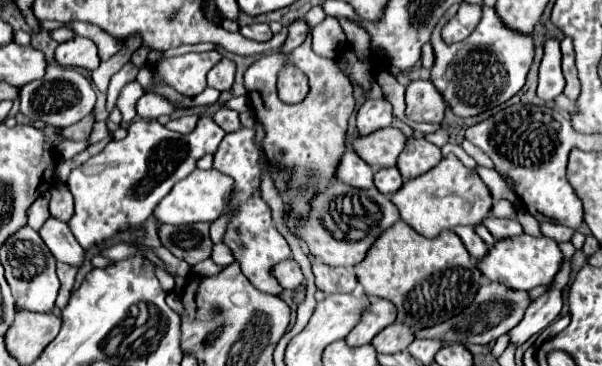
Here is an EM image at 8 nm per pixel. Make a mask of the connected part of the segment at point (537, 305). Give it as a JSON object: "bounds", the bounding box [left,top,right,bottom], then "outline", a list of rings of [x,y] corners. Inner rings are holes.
{"bounds":[508,242,576,346],"outline":[[[562,242],[560,248],[564,250],[564,258],[566,260],[564,260],[562,270],[556,274],[556,278],[552,282],[552,288],[546,294],[542,294],[538,300],[534,300],[530,304],[530,308],[526,310],[522,322],[512,332],[508,332],[510,344],[514,344],[514,346],[524,344],[530,336],[534,336],[536,332],[544,330],[550,322],[556,320],[556,316],[562,310],[562,288],[566,286],[566,282],[570,278],[570,264],[568,264],[568,260],[576,252],[576,248],[572,246],[572,242]]]}

